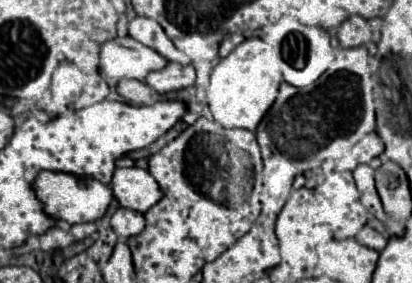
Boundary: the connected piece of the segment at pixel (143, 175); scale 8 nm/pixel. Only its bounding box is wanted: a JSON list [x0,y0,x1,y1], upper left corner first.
[112,168,162,214]

